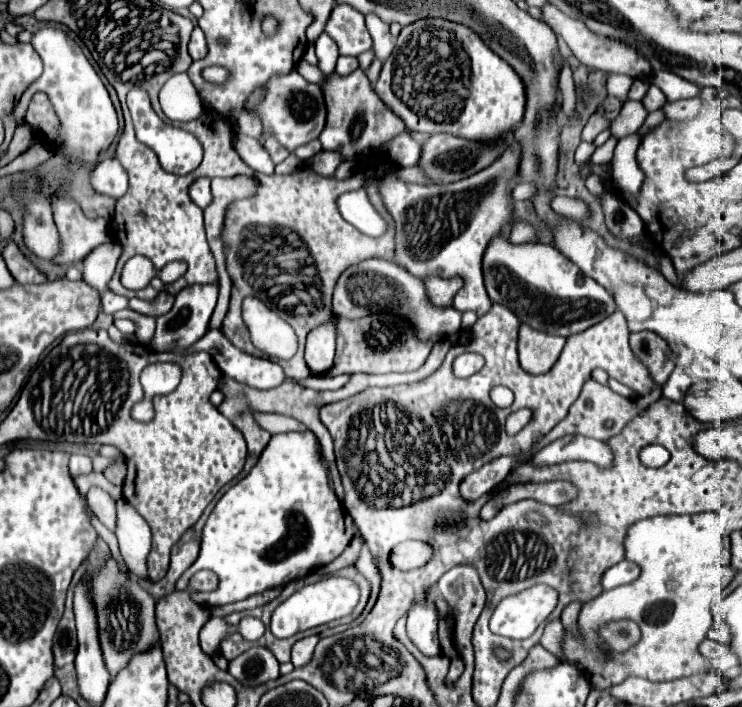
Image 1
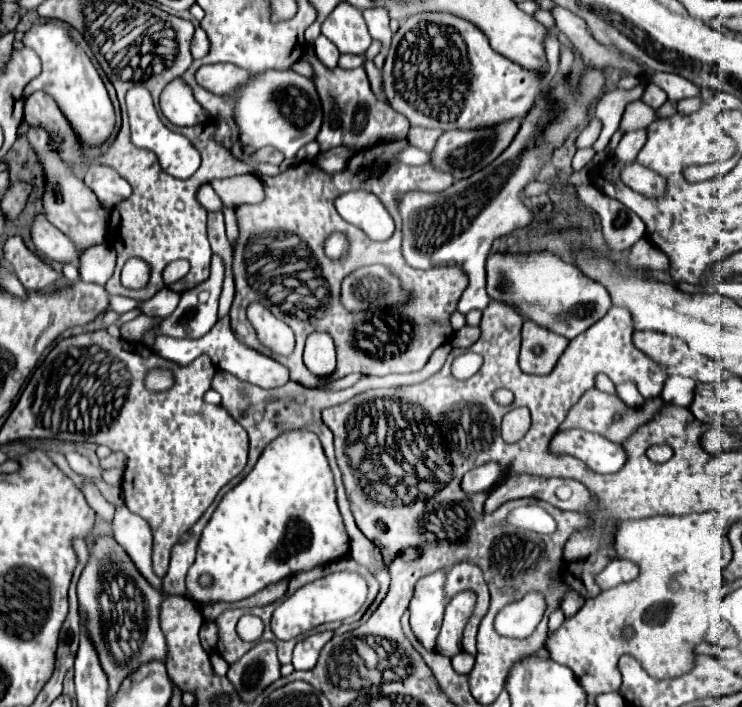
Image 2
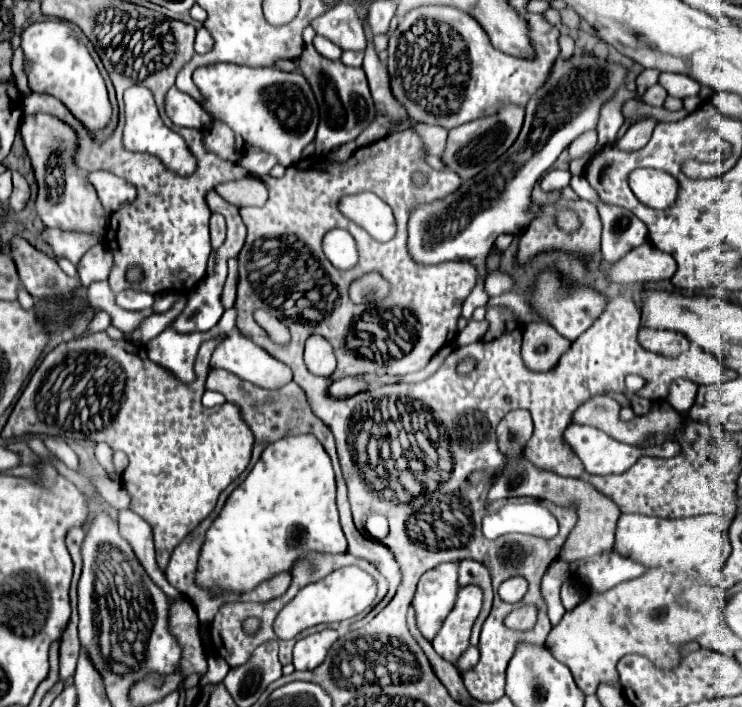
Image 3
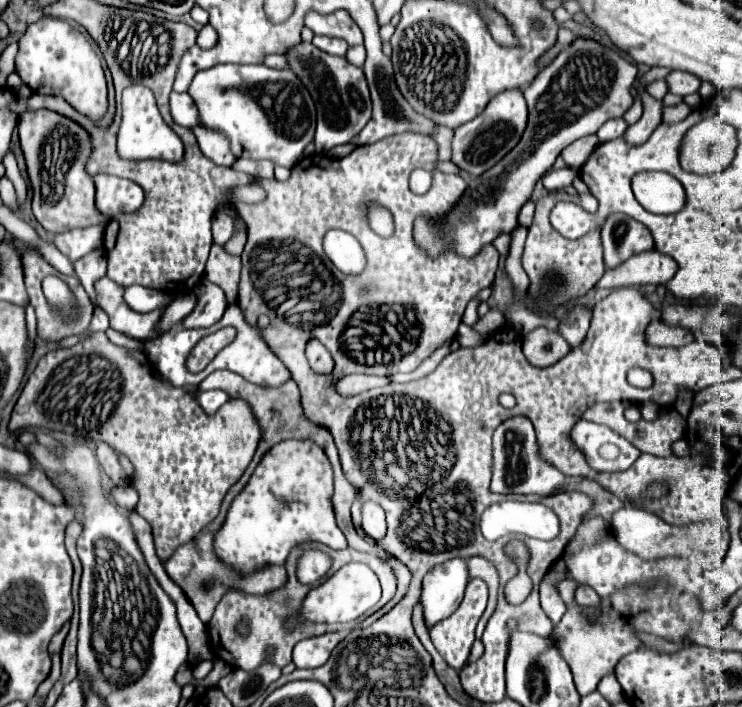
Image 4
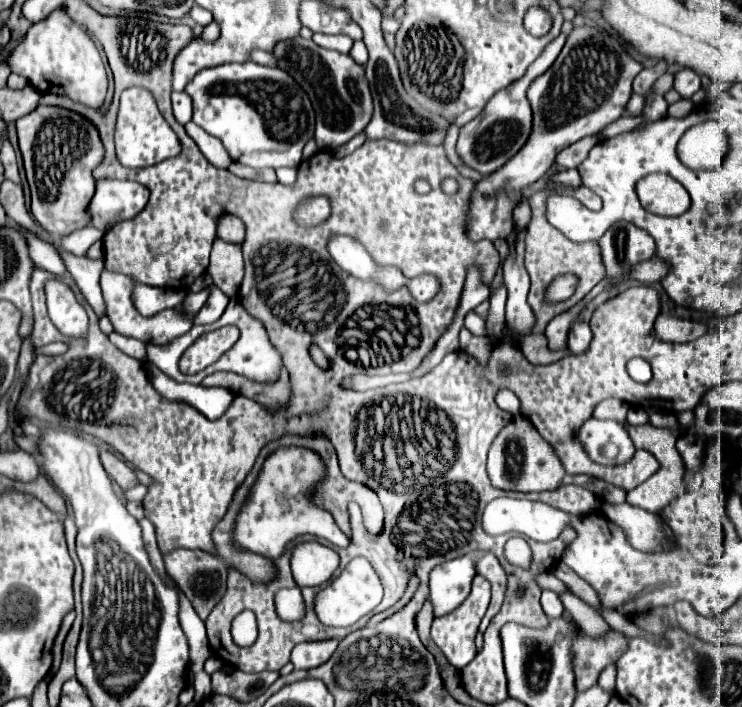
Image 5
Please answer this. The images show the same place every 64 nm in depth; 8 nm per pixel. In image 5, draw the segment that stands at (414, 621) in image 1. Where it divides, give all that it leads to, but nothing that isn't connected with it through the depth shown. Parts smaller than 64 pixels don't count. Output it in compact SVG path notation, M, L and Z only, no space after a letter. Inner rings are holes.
M470 556L448 560L440 564L440 572L436 572L436 568L430 572L428 600L434 608L434 618L450 614L464 602L474 576L476 568Z

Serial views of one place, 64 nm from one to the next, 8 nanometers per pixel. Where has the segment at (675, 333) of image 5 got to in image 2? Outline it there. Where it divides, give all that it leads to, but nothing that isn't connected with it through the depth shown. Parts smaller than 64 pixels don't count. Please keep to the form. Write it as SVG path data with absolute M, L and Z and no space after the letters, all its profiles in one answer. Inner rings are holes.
M634 332L632 342L650 360L666 368L676 366L688 352L688 346L684 342L670 338L666 334L660 334L660 332Z

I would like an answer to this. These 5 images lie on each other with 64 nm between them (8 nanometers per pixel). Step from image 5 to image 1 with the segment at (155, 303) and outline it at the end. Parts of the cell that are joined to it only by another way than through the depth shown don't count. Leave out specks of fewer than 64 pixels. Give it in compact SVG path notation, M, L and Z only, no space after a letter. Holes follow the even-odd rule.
M104 292L100 294L100 302L102 302L102 312L104 314L114 314L122 308L128 308L128 300L124 296L118 296L114 292Z

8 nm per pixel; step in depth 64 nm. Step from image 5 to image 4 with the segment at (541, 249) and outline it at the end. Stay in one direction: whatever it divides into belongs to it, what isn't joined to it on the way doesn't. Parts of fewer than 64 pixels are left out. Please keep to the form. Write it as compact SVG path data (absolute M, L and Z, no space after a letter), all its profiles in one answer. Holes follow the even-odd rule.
M552 192L548 194L546 198L542 198L538 204L536 204L536 214L534 214L534 222L532 226L528 228L528 238L526 238L526 244L524 244L524 254L522 254L522 266L524 270L528 272L528 276L532 278L532 286L530 286L530 292L536 294L540 290L540 284L542 284L542 278L552 272L552 274L558 274L560 280L566 282L566 288L562 288L558 294L550 294L546 298L546 304L548 308L554 308L556 304L562 304L566 300L572 300L572 298L578 298L578 296L584 296L604 274L604 262L602 262L602 244L600 244L600 232L598 230L592 230L588 234L584 234L582 238L578 240L568 240L564 236L560 236L548 216L550 216L550 210L552 210L552 198L558 198L558 200L570 200L574 204L580 204L586 212L596 212L598 210L598 200L592 196L592 194L586 194L586 196L570 196L566 192Z

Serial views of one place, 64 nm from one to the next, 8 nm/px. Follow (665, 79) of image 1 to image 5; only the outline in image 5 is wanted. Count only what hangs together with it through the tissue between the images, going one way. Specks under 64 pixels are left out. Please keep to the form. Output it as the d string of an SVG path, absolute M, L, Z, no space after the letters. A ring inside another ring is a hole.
M678 70L674 74L674 86L672 86L682 98L690 98L694 92L700 90L700 76L692 70Z

